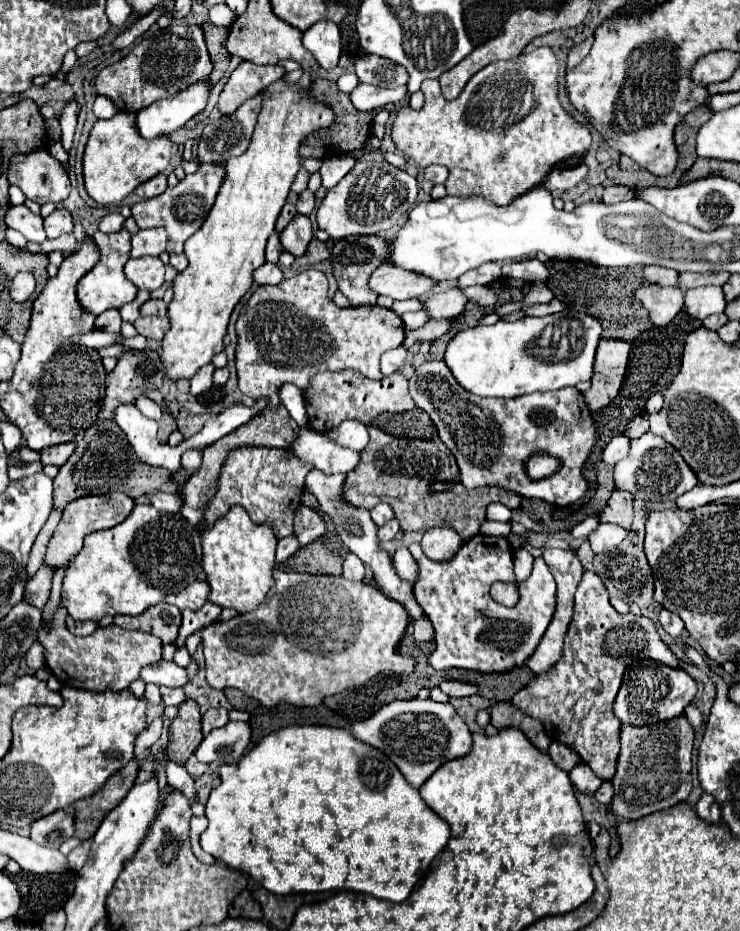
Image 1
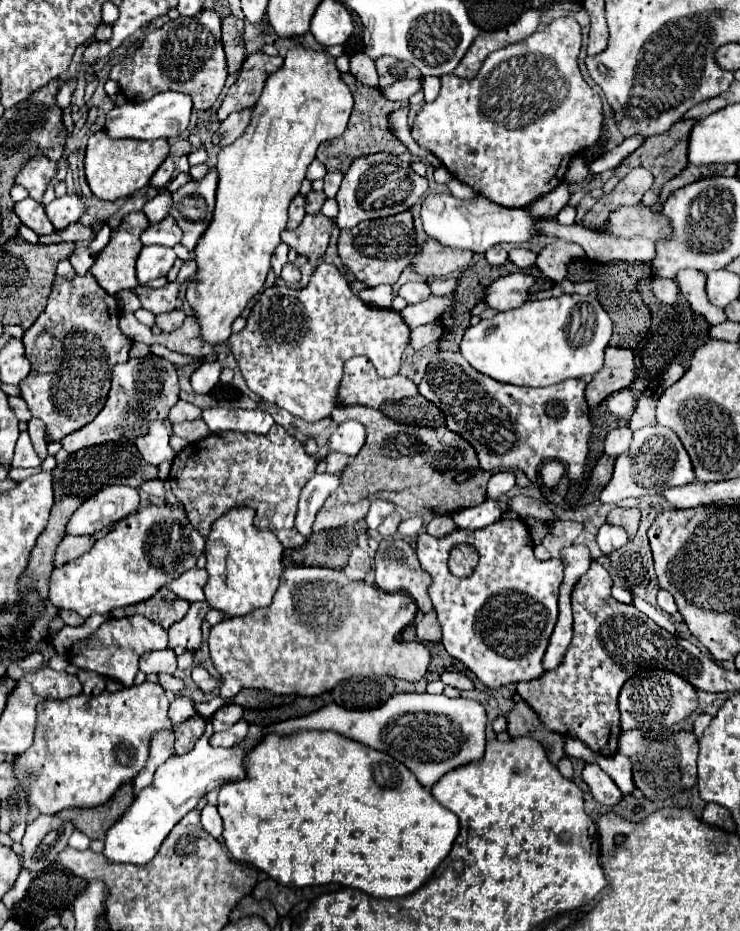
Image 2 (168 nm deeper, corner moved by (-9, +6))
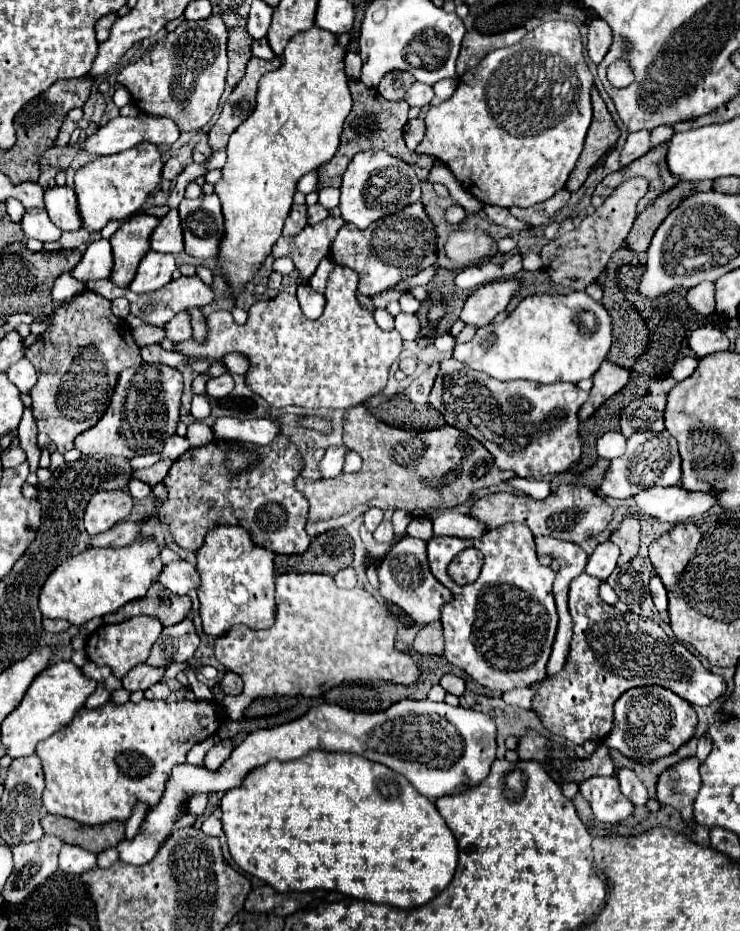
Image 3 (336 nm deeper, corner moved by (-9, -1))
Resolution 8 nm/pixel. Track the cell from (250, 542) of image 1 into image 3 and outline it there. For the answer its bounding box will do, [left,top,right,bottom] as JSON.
[196,527,276,637]

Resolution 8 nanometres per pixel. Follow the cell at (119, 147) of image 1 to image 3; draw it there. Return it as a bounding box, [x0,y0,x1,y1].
[76,143,162,231]

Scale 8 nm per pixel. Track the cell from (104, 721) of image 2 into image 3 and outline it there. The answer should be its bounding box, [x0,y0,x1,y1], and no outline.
[36,699,224,825]

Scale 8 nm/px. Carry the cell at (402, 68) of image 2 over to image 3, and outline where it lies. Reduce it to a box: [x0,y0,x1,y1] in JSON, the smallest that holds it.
[378,71,414,101]

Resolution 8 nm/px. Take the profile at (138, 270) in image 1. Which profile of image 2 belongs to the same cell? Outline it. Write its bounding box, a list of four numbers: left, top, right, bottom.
[136,246,176,284]

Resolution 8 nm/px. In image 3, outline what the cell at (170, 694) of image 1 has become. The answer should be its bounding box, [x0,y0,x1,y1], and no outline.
[144,683,172,699]

